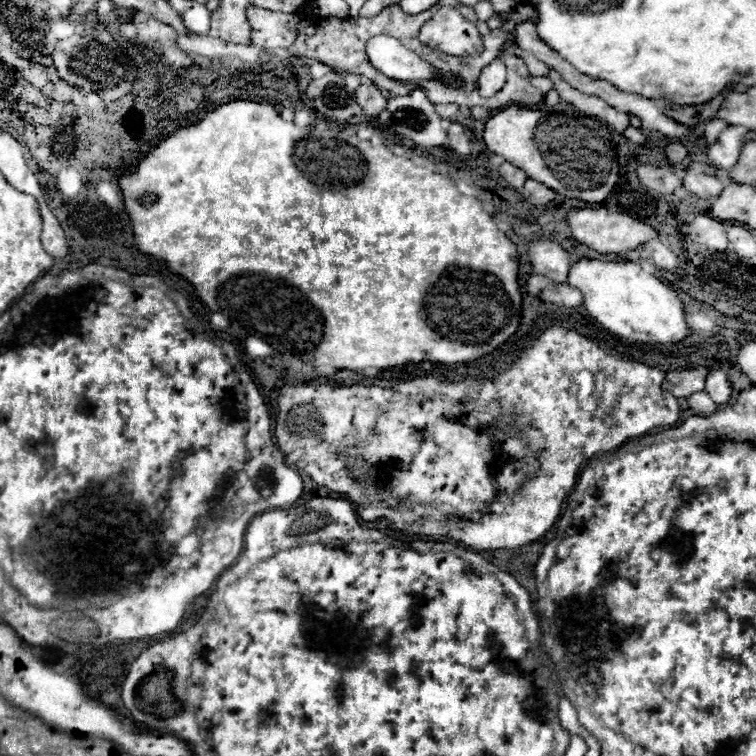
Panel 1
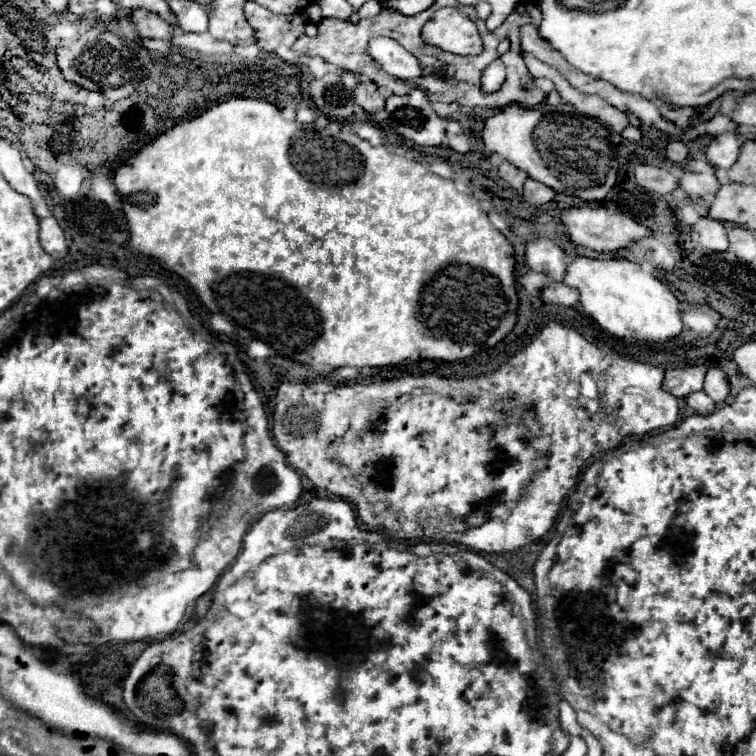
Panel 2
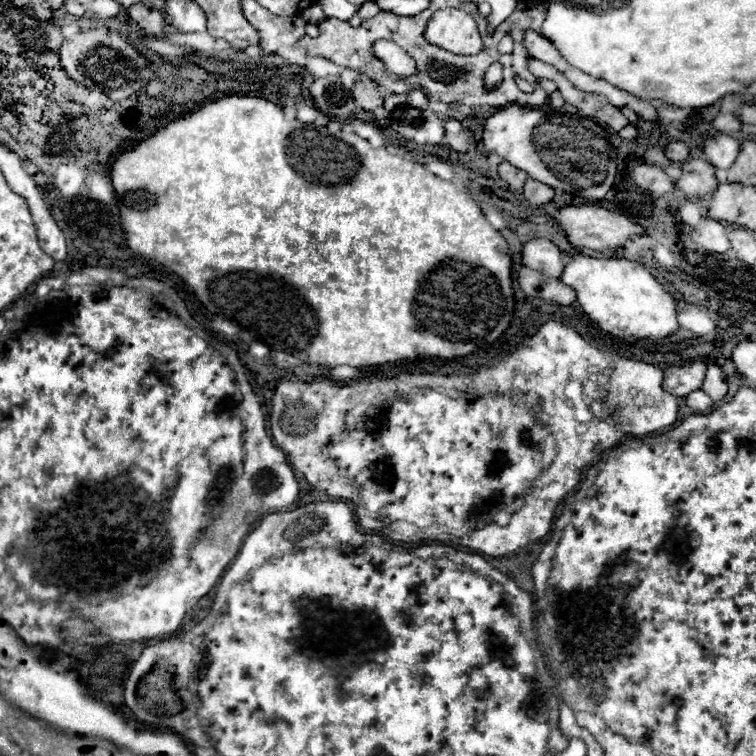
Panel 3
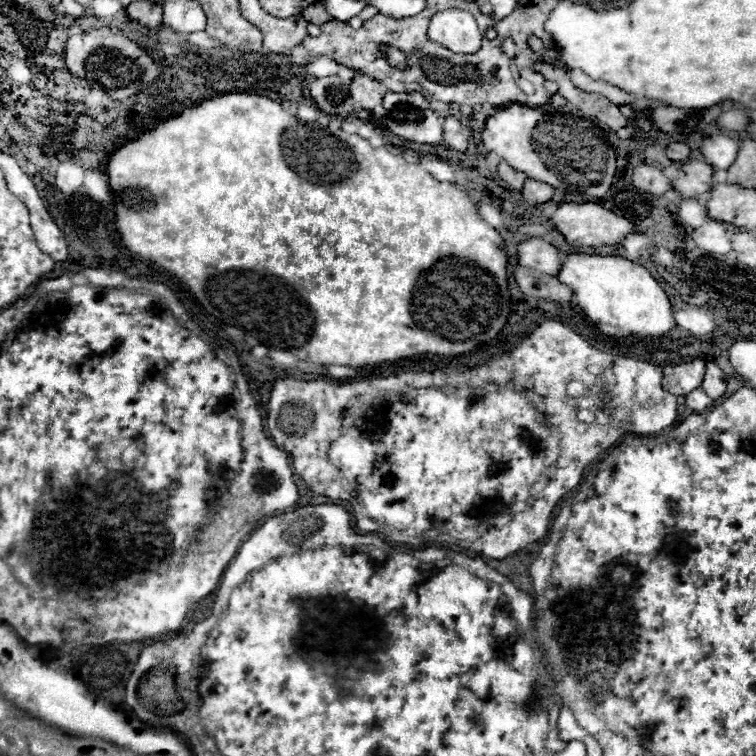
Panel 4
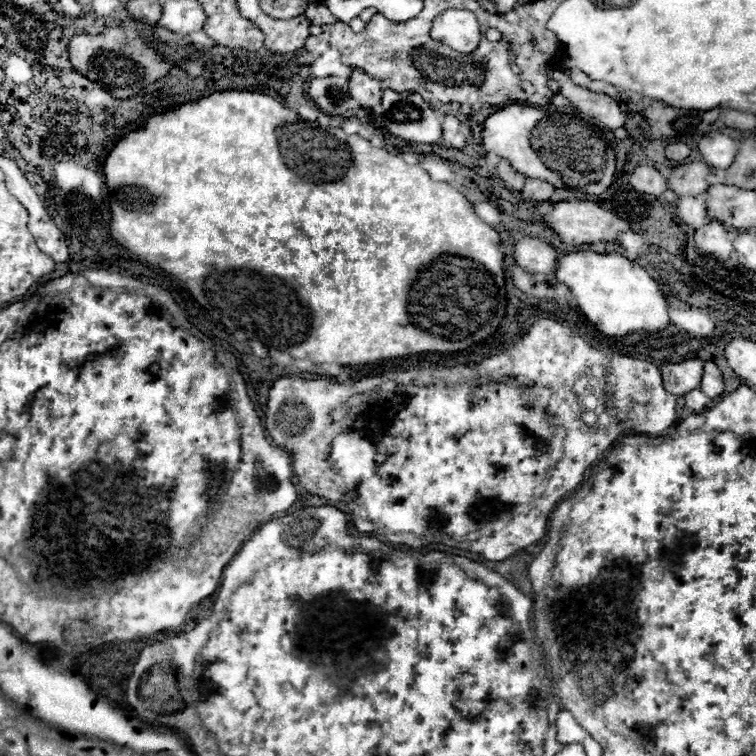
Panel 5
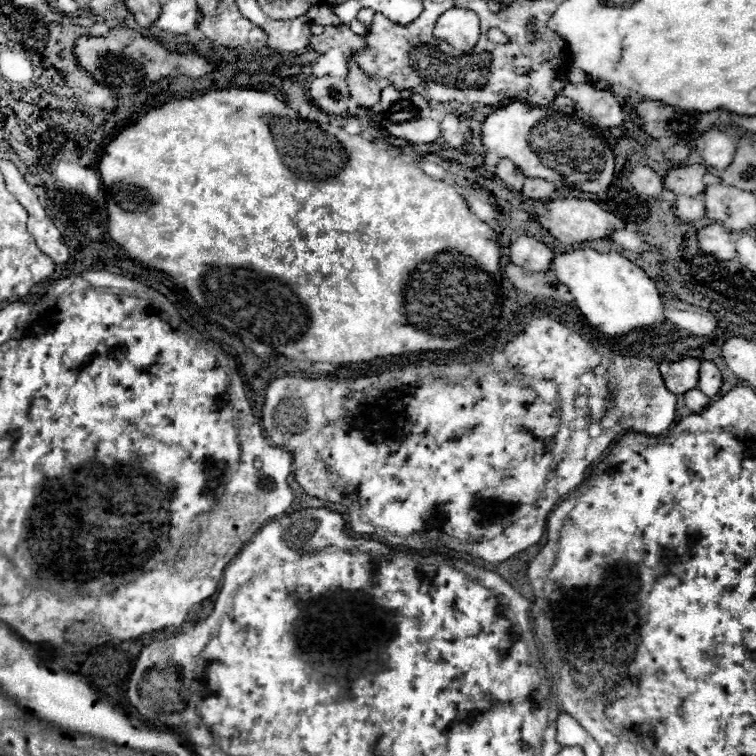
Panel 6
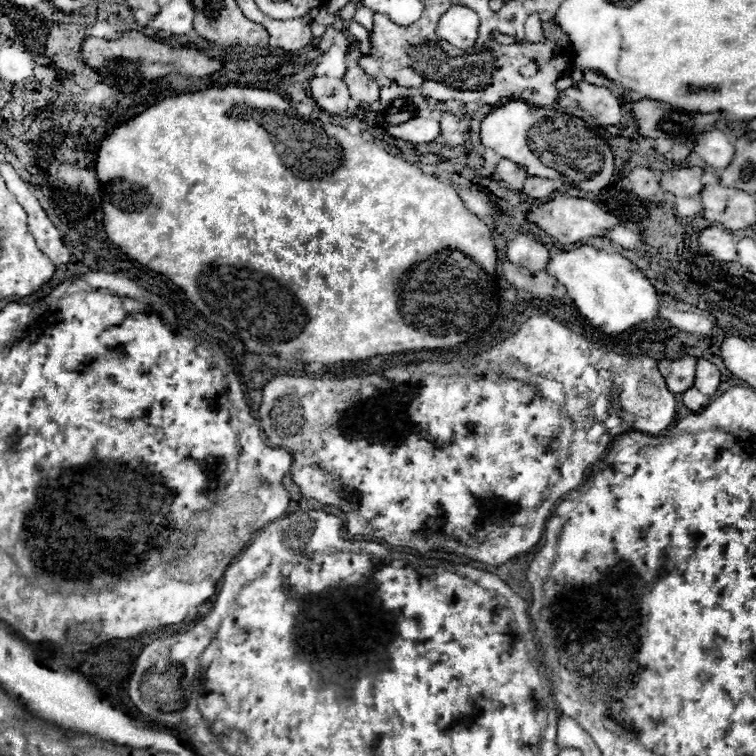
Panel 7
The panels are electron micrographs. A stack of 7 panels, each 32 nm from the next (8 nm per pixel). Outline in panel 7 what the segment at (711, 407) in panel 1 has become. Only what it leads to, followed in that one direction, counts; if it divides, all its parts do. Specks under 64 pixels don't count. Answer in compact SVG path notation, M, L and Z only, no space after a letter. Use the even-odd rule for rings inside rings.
M696 388L686 390L682 396L684 396L684 406L690 408L692 412L702 412L702 410L708 406L708 402L710 402L710 398L704 396L704 394L702 394L700 390L696 390Z

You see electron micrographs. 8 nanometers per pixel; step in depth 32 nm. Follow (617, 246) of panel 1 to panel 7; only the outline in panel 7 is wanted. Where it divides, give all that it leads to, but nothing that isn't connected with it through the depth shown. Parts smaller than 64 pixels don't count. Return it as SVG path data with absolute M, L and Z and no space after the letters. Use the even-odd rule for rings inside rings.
M560 194L548 202L544 202L540 208L532 210L528 214L528 220L534 222L536 226L540 226L548 236L556 238L560 244L576 244L582 242L586 238L596 238L596 236L604 236L604 232L612 226L618 226L620 220L608 212L604 212L598 204L594 204L592 200L586 198L574 198L574 196L566 196Z

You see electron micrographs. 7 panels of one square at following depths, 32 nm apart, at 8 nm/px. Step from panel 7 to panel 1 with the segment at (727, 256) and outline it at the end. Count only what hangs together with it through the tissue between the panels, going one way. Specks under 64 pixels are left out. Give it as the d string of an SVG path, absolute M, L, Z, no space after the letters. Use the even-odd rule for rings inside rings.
M696 214L694 222L688 224L688 234L694 242L698 242L698 244L702 244L704 248L710 248L710 250L722 252L728 246L724 224L706 216L706 214Z

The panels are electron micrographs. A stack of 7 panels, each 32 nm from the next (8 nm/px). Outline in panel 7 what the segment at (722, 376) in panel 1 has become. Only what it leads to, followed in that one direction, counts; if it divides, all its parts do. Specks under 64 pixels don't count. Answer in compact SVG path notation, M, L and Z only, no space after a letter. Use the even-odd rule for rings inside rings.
M702 358L702 360L698 360L698 368L696 370L698 370L698 374L696 374L694 388L702 390L702 394L706 394L706 396L712 396L718 390L718 386L720 386L718 368L712 362Z

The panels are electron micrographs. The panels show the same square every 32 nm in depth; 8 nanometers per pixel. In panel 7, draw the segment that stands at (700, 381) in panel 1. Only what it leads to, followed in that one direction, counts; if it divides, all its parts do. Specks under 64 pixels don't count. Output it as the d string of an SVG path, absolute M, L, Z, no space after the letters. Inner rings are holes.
M684 356L680 360L660 360L658 368L666 380L666 386L674 394L682 394L694 386L696 380L696 364L694 356Z

